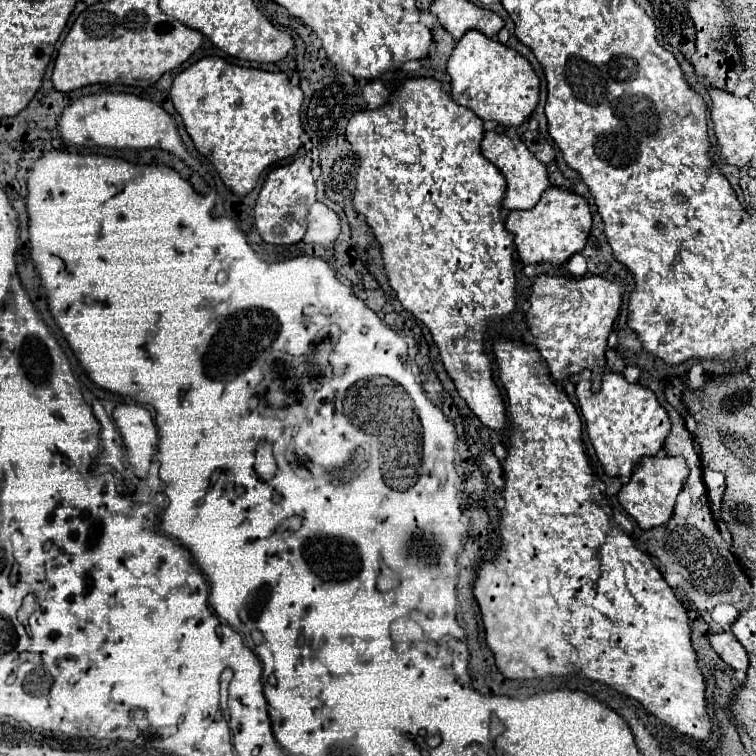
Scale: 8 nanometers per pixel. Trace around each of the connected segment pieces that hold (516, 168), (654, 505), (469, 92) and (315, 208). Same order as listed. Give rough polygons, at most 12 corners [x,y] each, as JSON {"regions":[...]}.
{"regions":[[[485,132],[481,152],[507,180],[503,206],[533,208],[551,186],[521,138]],[[643,458],[617,494],[643,530],[673,516],[689,468]],[[467,30],[447,72],[451,98],[519,126],[539,78],[513,48]],[[315,202],[303,242],[329,246],[341,232],[339,214]]]}

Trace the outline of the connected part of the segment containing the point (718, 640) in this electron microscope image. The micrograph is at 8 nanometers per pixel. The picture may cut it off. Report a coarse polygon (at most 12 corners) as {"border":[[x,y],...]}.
{"border":[[731,634],[709,638],[713,650],[735,670],[747,670],[745,646]]}

